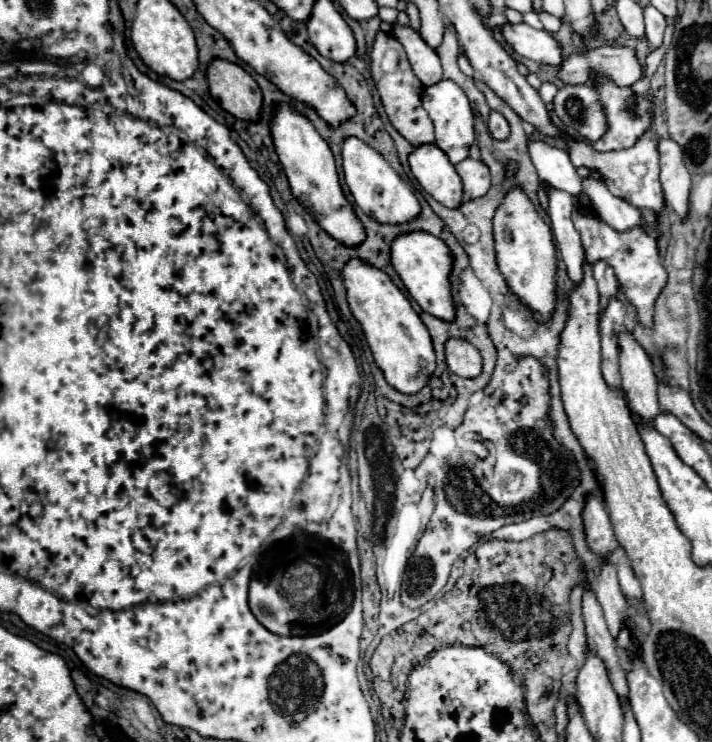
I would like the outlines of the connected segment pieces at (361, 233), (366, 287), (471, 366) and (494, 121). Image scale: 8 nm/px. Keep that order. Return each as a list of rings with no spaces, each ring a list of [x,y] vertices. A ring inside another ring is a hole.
[[[278,104],[270,128],[272,128],[272,138],[274,138],[280,164],[286,172],[286,178],[290,182],[290,188],[296,200],[334,240],[346,244],[348,248],[356,248],[358,244],[362,244],[362,240],[366,240],[366,230],[362,228],[362,222],[358,220],[358,216],[354,214],[352,206],[348,204],[342,192],[330,146],[314,130],[310,120],[296,114],[288,104]]]
[[[352,258],[342,270],[348,290],[348,304],[354,318],[360,322],[364,336],[374,354],[374,362],[384,372],[386,382],[402,394],[418,394],[430,380],[436,368],[436,354],[428,328],[414,312],[410,300],[388,278],[386,272]]]
[[[452,338],[446,342],[448,368],[462,378],[476,378],[482,372],[480,352],[466,340]]]
[[[492,112],[492,114],[490,114],[488,128],[490,128],[490,134],[492,134],[496,140],[506,140],[506,138],[510,136],[510,124],[508,124],[508,120],[506,120],[500,112]]]

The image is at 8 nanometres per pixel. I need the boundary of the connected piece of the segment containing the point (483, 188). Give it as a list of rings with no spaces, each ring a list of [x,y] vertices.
[[[466,158],[466,160],[456,164],[456,172],[462,178],[466,200],[480,198],[488,192],[488,188],[490,188],[490,170],[486,168],[486,164],[482,164],[482,160]]]

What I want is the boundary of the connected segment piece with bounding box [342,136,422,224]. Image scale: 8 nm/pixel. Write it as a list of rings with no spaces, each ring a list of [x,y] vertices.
[[[354,136],[344,140],[342,168],[344,168],[346,184],[348,184],[354,200],[356,200],[356,204],[372,220],[376,220],[380,224],[406,224],[406,222],[416,220],[420,216],[422,208],[420,208],[416,194],[394,172],[394,168],[390,168],[390,164],[386,164],[386,160],[382,160],[382,156],[378,156],[378,152],[374,152],[374,148],[370,148],[362,140],[358,140]]]

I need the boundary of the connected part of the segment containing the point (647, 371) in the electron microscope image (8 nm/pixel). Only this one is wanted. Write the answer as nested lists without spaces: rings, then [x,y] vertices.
[[[628,330],[622,332],[622,340],[618,340],[618,352],[622,390],[626,392],[628,406],[632,412],[640,414],[644,422],[650,422],[660,412],[652,360]]]

